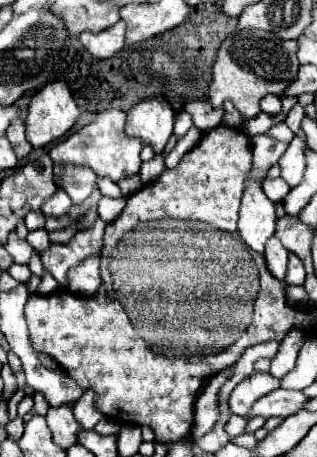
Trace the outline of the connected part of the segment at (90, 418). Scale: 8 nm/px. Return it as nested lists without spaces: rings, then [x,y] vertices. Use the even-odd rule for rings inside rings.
[[[84,390],[82,398],[74,404],[74,416],[82,424],[82,428],[94,428],[94,424],[102,418],[102,414],[98,410],[94,410],[92,390]]]

